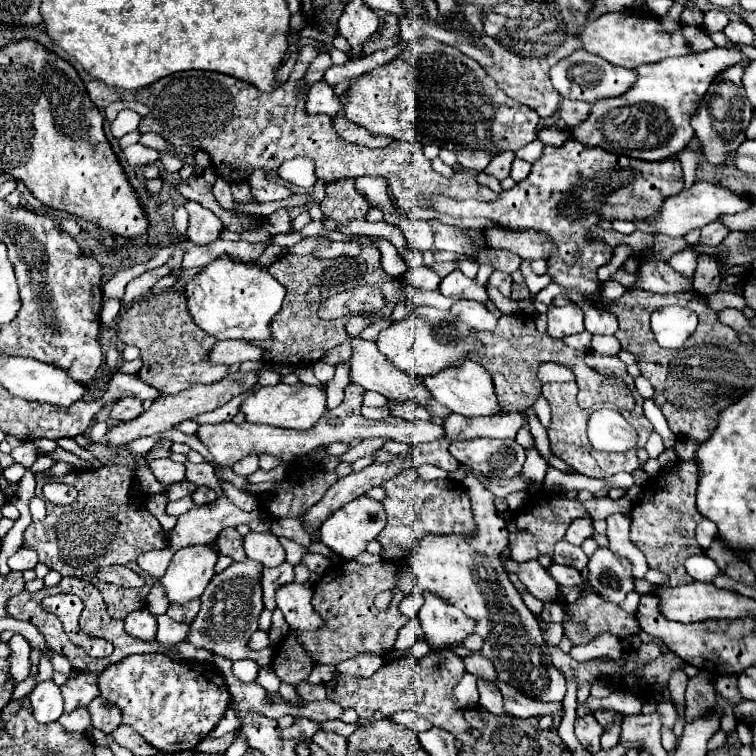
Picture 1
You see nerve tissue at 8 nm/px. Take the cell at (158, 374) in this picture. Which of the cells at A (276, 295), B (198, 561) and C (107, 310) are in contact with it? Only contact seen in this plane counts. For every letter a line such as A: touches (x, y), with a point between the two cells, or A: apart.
A: touches (195, 323)
B: apart
C: touches (118, 317)

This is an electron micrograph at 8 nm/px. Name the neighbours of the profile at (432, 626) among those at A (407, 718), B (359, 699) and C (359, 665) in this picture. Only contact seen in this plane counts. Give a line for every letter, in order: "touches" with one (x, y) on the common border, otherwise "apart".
A: apart
B: touches (440, 651)
C: apart

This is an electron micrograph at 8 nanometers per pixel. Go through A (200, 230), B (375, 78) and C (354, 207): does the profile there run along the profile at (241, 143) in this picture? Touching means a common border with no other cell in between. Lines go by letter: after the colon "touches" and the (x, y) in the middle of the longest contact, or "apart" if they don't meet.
A: apart
B: touches (408, 141)
C: touches (341, 178)

